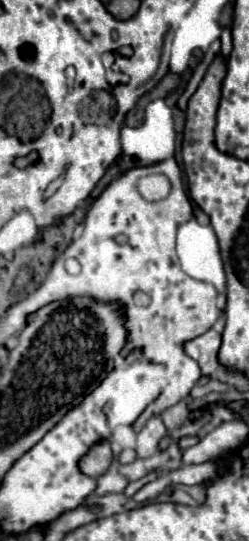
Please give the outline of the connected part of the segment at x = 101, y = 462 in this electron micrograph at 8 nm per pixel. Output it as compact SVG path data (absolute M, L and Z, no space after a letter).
M98 443L96 447L92 447L92 451L80 461L80 469L84 471L84 475L90 475L90 477L100 477L108 471L108 467L112 465L112 449L110 449L110 443Z

